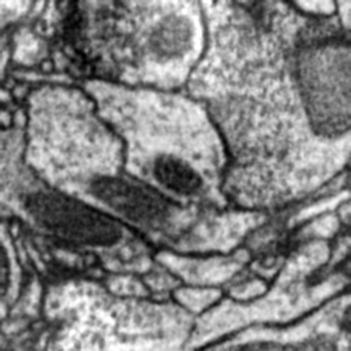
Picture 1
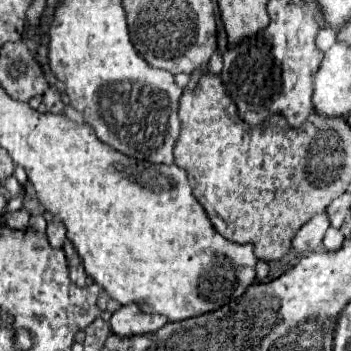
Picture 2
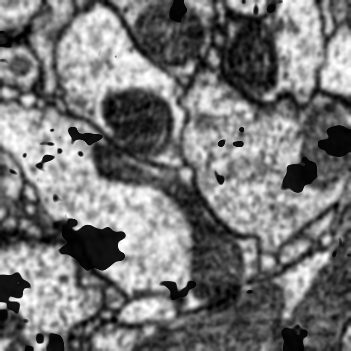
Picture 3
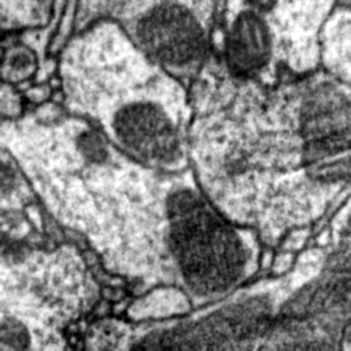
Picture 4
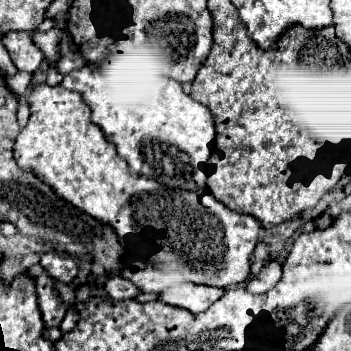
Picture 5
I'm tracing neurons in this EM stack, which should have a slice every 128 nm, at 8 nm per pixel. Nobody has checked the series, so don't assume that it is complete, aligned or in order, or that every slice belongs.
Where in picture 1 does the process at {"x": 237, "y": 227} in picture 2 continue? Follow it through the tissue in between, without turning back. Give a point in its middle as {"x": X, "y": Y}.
{"x": 269, "y": 75}

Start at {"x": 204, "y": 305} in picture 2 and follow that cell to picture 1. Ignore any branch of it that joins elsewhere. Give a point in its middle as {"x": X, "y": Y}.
{"x": 70, "y": 149}

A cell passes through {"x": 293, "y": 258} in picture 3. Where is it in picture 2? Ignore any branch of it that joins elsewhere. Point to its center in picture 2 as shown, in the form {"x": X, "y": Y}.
{"x": 310, "y": 236}

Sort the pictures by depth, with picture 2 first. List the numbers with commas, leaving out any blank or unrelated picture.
2, 3, 4, 5, 1

